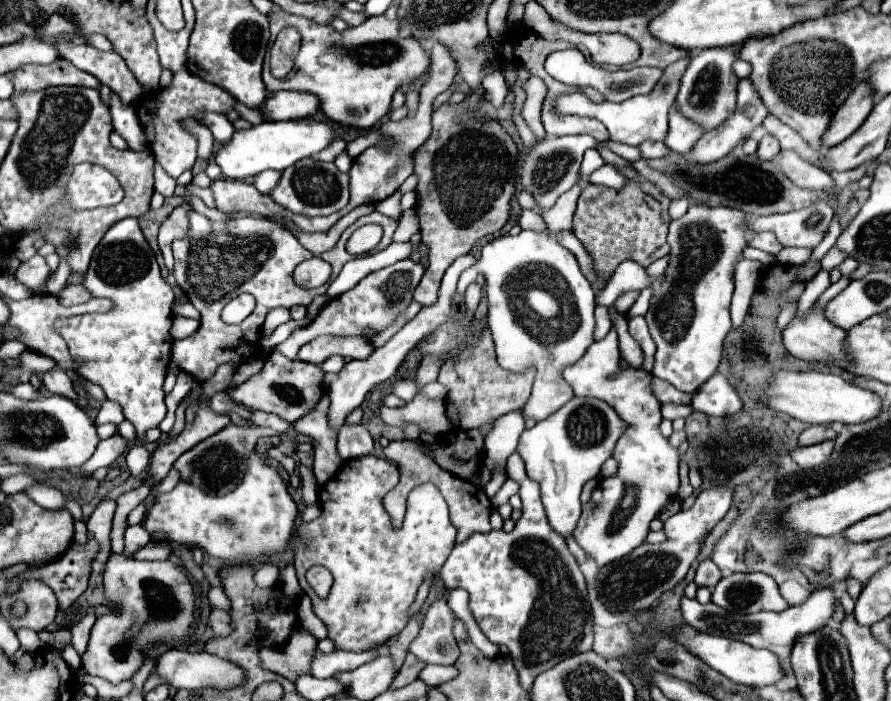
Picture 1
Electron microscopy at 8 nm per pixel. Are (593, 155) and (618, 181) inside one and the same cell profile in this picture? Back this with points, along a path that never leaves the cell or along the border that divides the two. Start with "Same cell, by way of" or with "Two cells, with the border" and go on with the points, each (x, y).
Two cells, with the border (590, 184), (590, 176), (596, 170), (599, 170), (606, 162)

